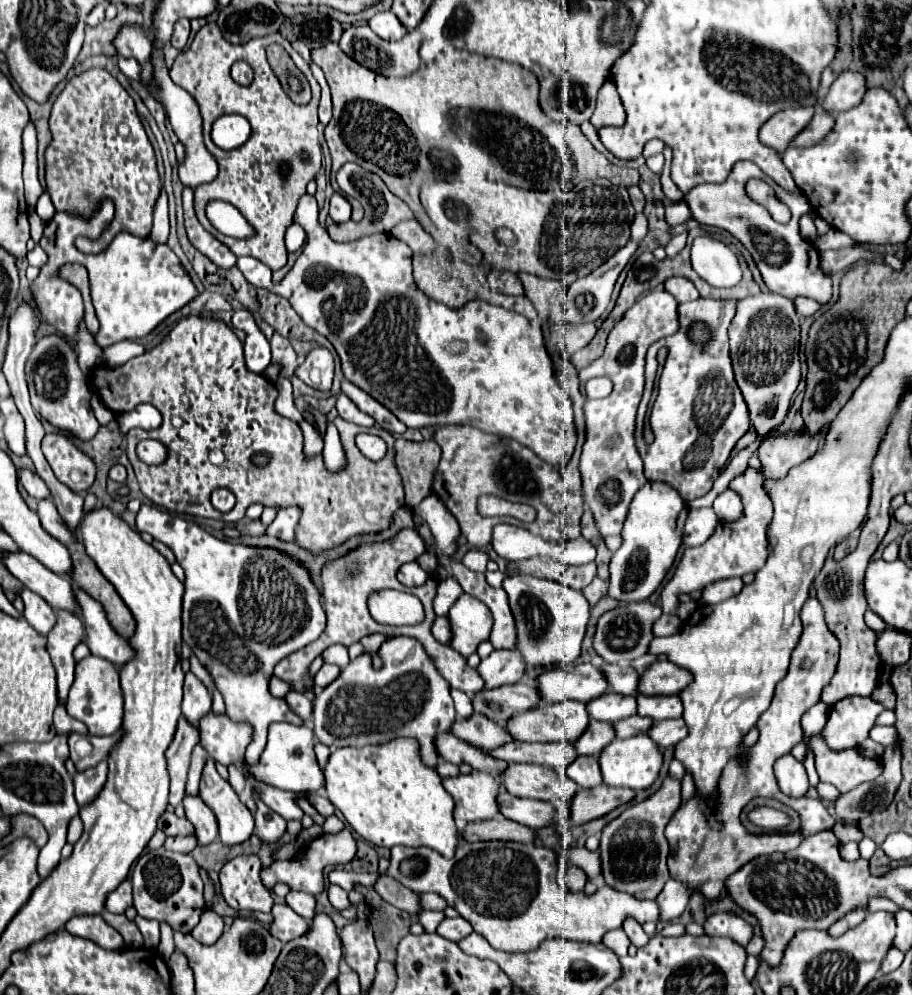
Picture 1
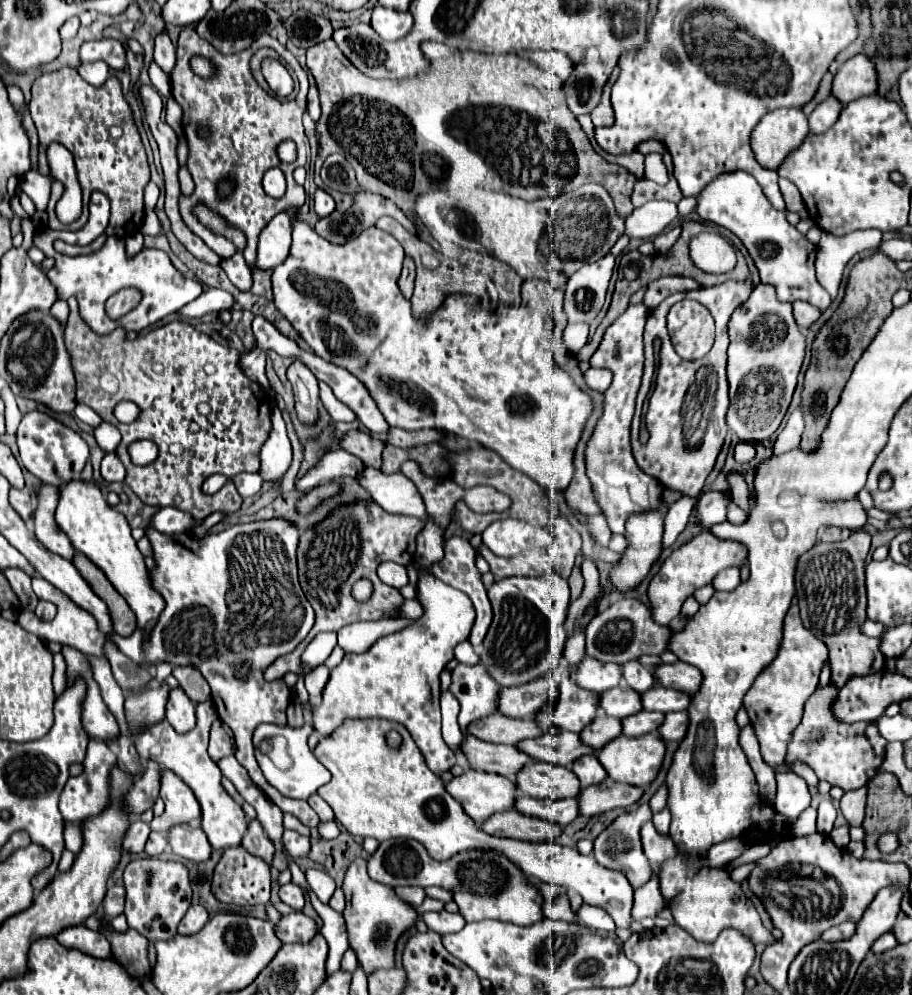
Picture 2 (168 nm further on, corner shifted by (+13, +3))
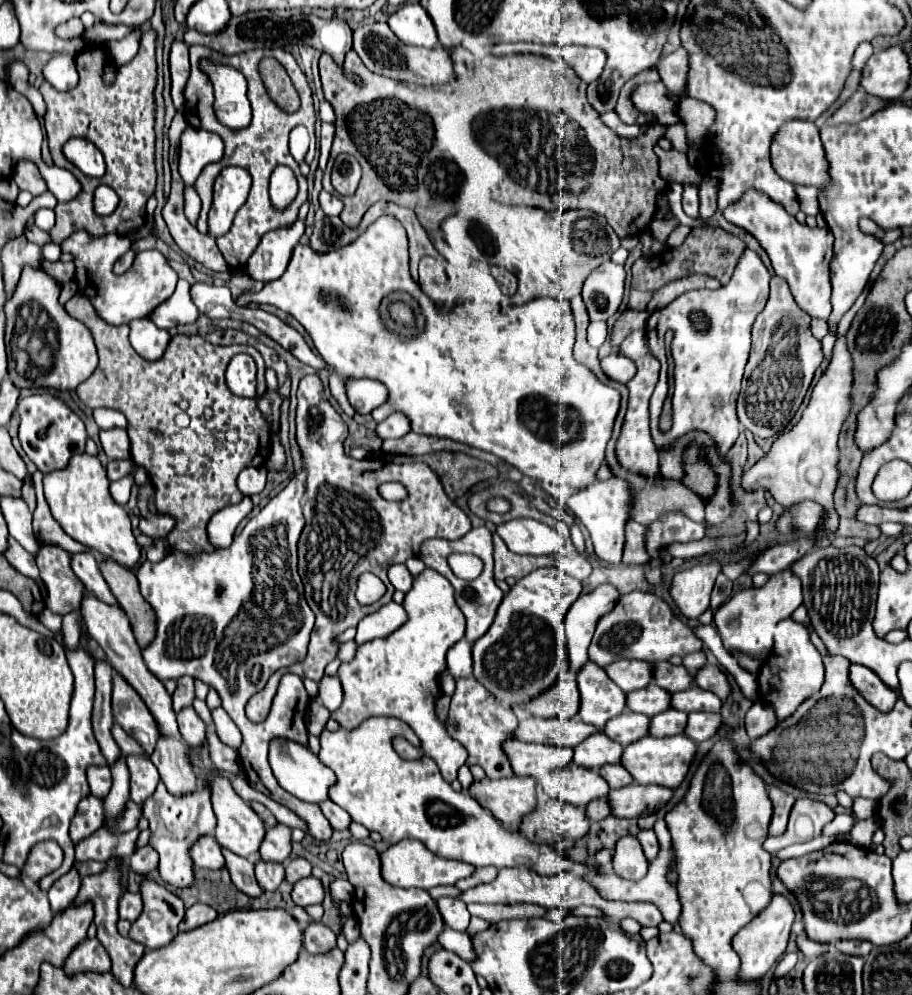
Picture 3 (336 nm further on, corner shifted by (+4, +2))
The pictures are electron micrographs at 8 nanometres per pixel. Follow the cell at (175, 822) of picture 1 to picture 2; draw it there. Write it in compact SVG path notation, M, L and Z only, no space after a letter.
M173 825L167 831L167 841L175 855L189 859L189 861L197 861L197 863L209 859L211 849L213 849L203 829L191 827L191 825Z

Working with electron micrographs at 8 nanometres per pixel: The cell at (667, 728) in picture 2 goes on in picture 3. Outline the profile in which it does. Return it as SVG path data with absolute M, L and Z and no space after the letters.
M692 712L688 716L688 726L686 726L684 734L688 738L692 738L694 742L704 742L704 740L710 740L712 736L716 736L718 730L722 728L722 724L724 724L722 714Z

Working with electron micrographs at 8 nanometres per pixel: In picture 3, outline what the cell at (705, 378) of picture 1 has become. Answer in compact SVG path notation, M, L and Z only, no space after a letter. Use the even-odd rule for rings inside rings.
M744 248L736 270L728 282L728 286L722 286L720 290L692 290L670 302L665 308L656 311L656 316L660 316L660 322L668 322L670 330L674 330L674 340L672 340L672 358L674 358L674 396L672 396L672 408L674 408L674 424L668 432L664 432L664 438L656 442L658 448L668 446L674 442L678 436L684 436L688 430L704 430L716 438L718 450L730 450L734 440L738 438L740 432L740 422L736 416L736 400L740 392L740 380L744 374L744 366L748 362L748 352L750 352L750 332L752 324L756 320L756 314L760 314L766 306L768 300L768 282L770 282L770 272L762 264L760 256ZM684 310L688 312L702 312L708 320L708 328L696 328L694 322L690 320L690 314L686 316Z

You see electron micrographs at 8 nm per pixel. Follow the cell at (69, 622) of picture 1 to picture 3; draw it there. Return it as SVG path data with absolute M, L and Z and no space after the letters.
M40 544L36 554L36 566L48 590L48 608L60 616L78 610L84 596L84 584L72 572L70 558L70 552L52 544Z

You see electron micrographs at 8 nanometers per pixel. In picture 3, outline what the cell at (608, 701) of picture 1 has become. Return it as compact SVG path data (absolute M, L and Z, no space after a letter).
M652 682L644 690L634 690L628 694L628 708L632 712L648 714L650 718L670 708L672 694L668 690L662 690L656 682Z

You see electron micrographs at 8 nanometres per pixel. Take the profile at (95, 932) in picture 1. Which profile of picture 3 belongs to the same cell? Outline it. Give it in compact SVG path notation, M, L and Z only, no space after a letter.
M96 938L84 940L72 950L68 962L64 964L64 972L68 976L80 972L96 972L96 974L110 972L110 956Z

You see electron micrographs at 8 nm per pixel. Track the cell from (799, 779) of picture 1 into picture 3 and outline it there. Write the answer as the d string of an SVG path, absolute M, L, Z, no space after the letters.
M812 796L798 798L790 812L790 822L788 822L786 832L782 836L770 836L764 842L764 848L770 854L778 854L778 850L782 850L790 844L808 842L808 840L820 836L824 826L828 822L832 822L834 816L836 816L834 810L828 808L824 802L820 802Z

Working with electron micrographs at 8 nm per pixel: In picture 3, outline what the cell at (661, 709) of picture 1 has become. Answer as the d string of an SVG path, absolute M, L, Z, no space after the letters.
M692 686L688 690L672 694L672 708L682 710L682 712L720 712L722 700L708 692L702 690L700 686Z

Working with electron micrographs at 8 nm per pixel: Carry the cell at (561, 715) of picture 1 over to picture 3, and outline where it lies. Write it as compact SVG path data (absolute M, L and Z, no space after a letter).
M584 664L578 674L578 690L582 696L578 716L592 724L604 728L604 724L626 710L626 694L608 678L604 668Z

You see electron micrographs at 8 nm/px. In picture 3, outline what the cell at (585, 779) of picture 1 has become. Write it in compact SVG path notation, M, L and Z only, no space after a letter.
M604 764L600 768L600 774L604 774L604 778L606 778L606 782L610 784L612 790L624 788L624 786L628 786L628 784L634 782L632 774L622 764Z

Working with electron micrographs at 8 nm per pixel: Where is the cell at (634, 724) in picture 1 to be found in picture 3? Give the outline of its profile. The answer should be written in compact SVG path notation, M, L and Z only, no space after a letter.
M670 708L670 710L666 710L662 714L656 714L652 718L652 730L650 730L650 734L656 736L656 738L676 736L676 734L684 732L686 724L688 724L688 714Z

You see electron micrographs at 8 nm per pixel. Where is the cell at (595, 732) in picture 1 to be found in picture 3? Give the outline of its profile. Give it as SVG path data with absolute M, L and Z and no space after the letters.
M626 710L620 714L620 718L612 718L608 726L604 726L604 734L608 734L612 740L620 742L622 746L628 746L644 736L648 736L650 728L650 718L644 714L636 714Z

